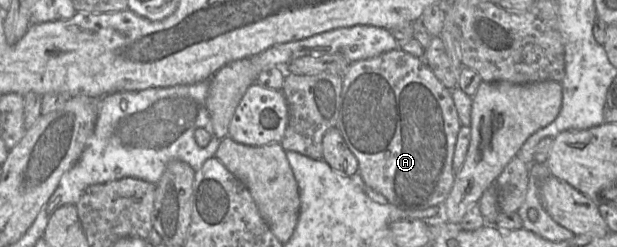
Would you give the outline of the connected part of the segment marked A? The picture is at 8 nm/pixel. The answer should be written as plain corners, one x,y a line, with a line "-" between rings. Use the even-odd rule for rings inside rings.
399,48
355,61
343,74
341,109
336,128
357,158
360,180
401,210
443,207
455,180
453,157
461,126
452,91
437,79
423,59

